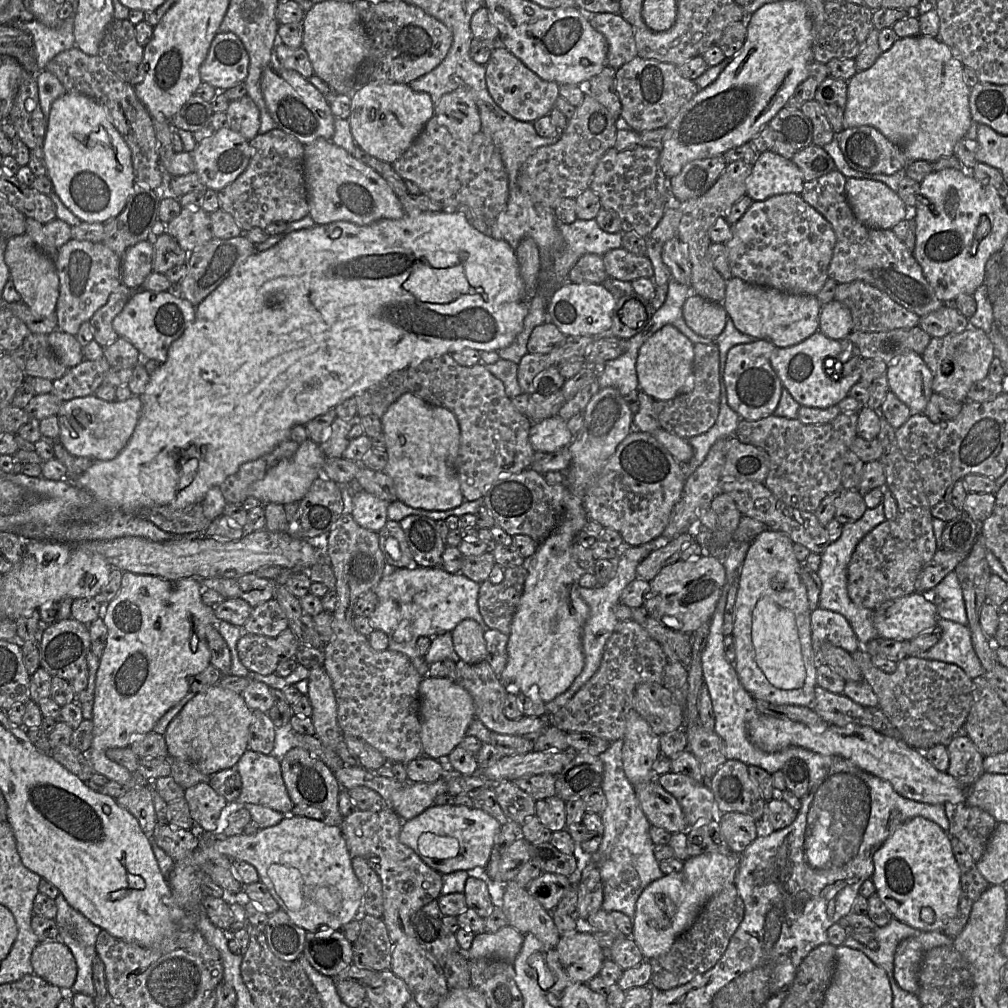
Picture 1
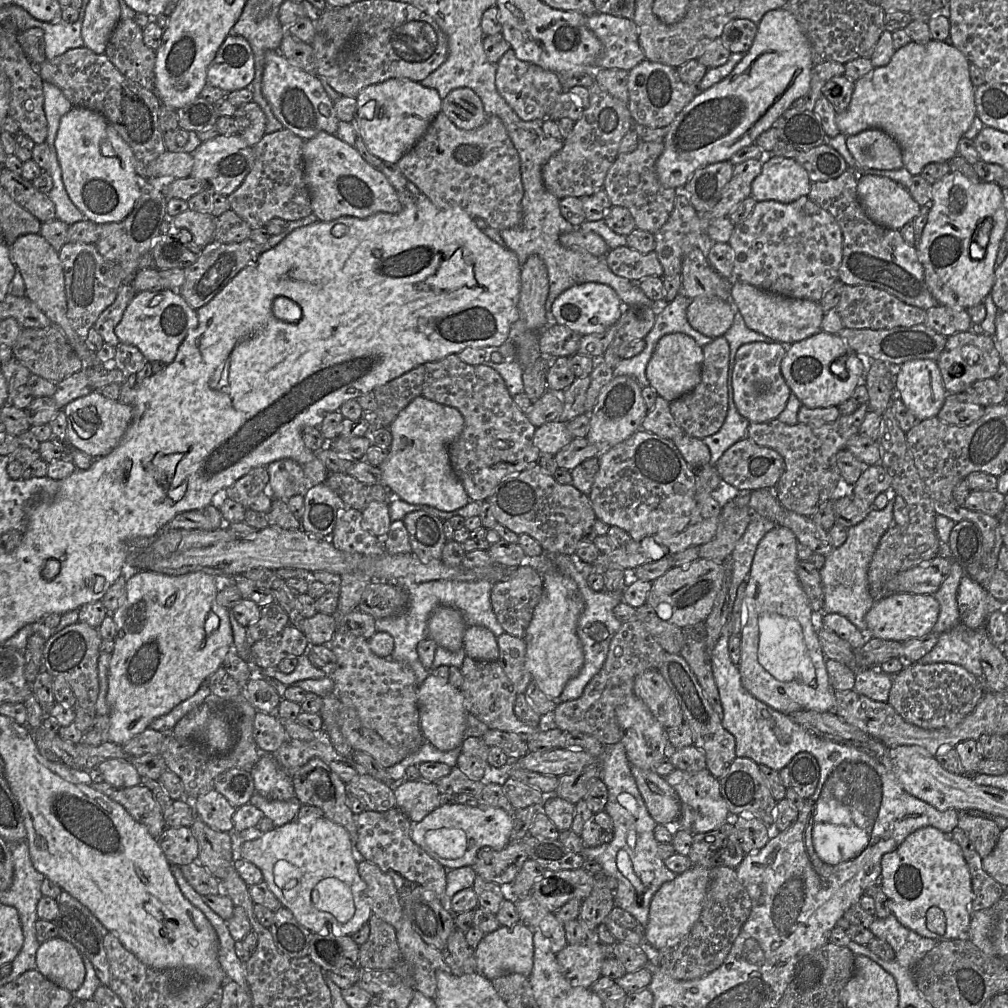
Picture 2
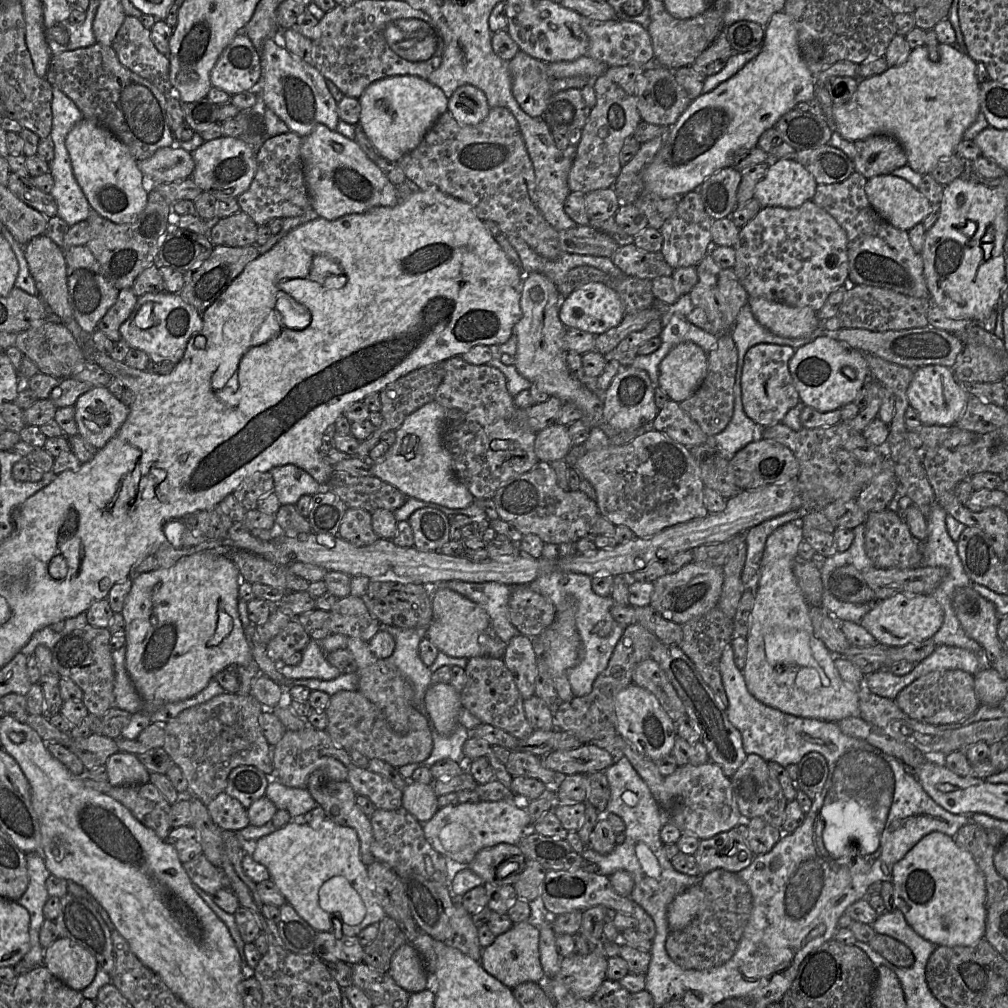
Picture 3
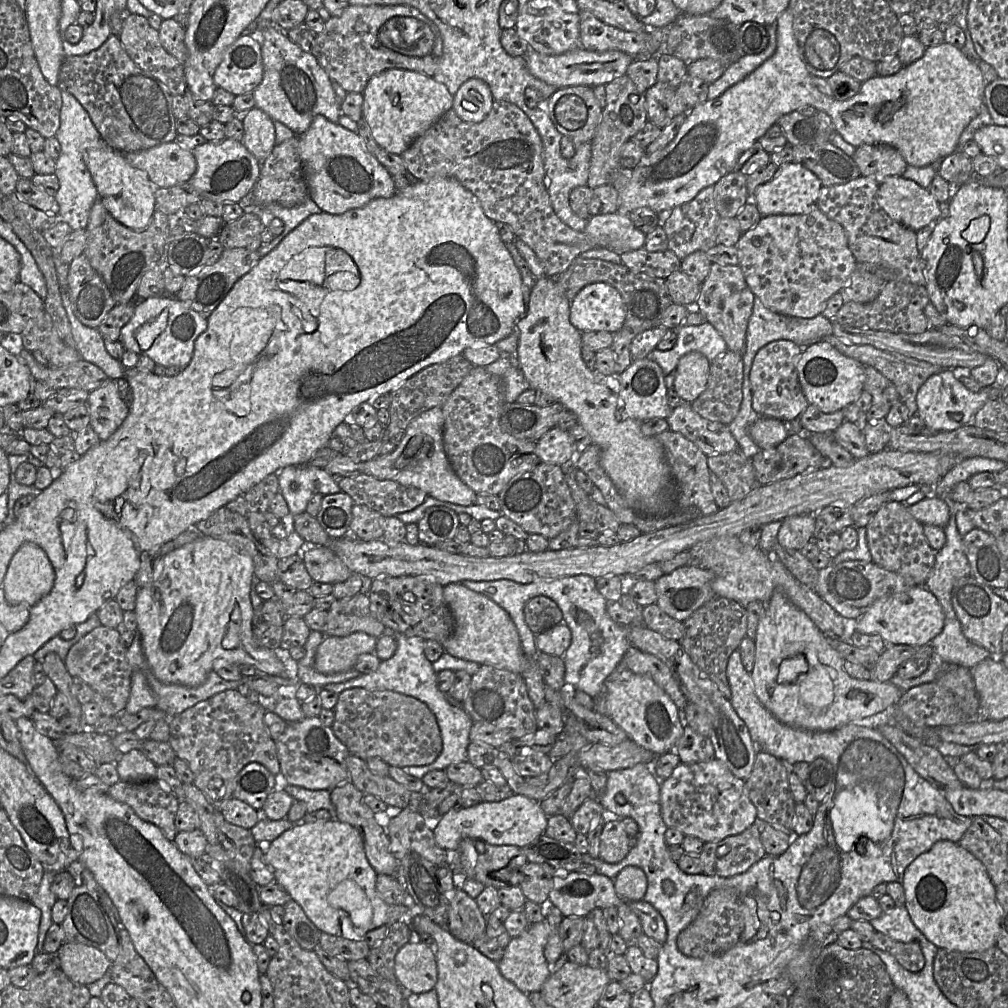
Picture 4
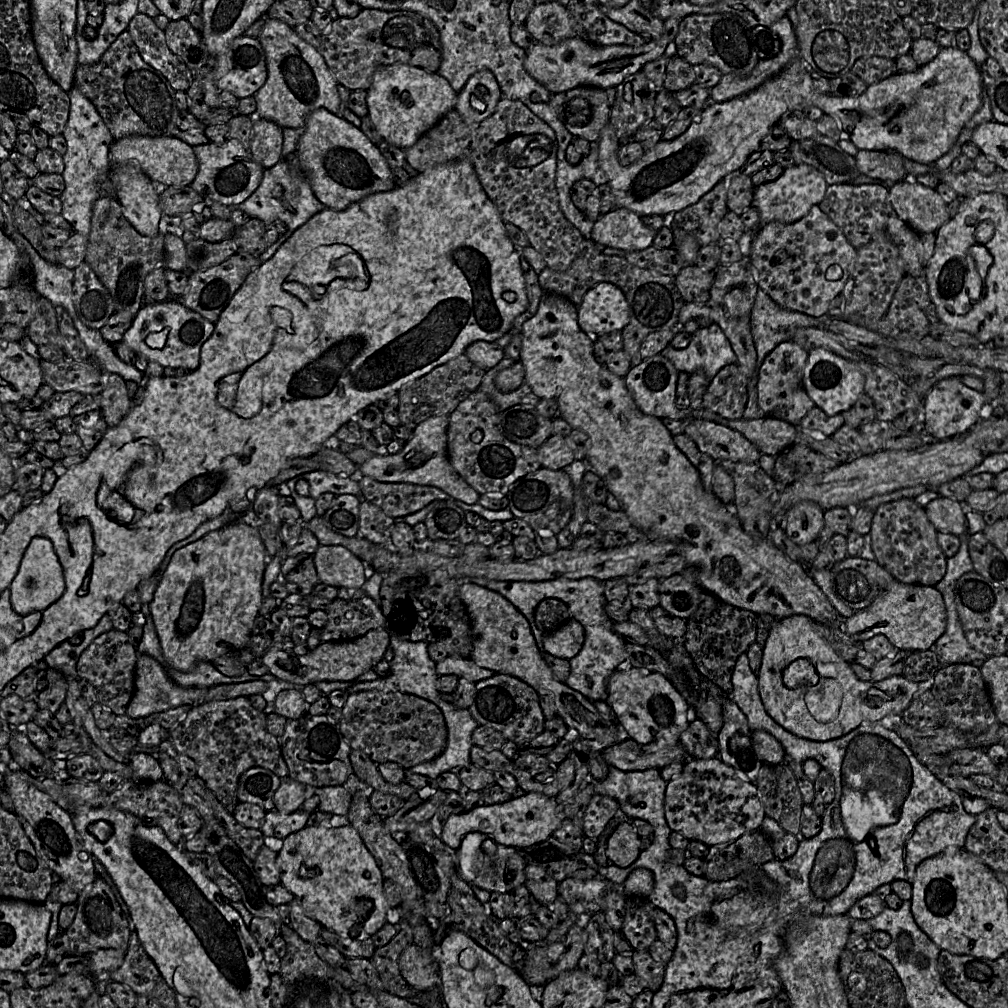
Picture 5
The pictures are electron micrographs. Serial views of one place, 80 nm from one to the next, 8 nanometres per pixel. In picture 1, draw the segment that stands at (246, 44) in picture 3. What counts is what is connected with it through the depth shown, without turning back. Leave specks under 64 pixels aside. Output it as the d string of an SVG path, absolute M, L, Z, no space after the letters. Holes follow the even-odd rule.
M219 32L200 66L200 78L217 91L224 92L245 81L249 62L248 52L240 38L231 32Z

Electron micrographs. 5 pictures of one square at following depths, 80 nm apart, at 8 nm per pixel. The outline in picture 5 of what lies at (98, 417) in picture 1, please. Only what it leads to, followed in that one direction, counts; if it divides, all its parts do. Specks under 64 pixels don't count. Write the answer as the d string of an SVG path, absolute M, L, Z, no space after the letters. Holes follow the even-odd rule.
M110 374L103 391L99 394L99 410L108 428L118 426L128 415L132 401L128 396L126 380L118 374Z

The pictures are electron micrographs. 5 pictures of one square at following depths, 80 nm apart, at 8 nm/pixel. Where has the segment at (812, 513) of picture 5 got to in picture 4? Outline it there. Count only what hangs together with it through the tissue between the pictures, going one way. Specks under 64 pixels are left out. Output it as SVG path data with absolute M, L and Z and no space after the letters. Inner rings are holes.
M815 514L793 515L782 520L776 542L789 549L801 550L814 539Z

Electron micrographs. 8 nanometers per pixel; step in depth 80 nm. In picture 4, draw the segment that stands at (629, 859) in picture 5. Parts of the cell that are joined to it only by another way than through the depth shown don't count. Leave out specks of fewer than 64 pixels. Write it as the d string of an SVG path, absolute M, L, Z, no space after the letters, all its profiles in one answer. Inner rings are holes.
M621 821L604 823L600 836L600 858L608 863L618 863L629 853L631 839Z

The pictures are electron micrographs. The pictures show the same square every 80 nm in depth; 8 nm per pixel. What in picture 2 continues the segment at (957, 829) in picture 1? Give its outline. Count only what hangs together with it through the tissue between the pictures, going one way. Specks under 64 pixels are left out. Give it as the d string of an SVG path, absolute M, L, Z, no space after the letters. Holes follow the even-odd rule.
M960 812L957 827L967 834L982 858L993 851L1002 831L994 821L972 816L968 812Z

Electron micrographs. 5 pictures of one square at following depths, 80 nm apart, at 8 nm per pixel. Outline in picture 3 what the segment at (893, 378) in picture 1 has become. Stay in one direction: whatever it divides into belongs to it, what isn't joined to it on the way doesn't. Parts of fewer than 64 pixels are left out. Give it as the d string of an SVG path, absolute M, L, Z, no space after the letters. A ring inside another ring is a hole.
M925 365L914 370L913 378L907 390L910 407L918 413L925 425L955 425L963 414L971 396L964 385L960 384L951 368L943 365Z

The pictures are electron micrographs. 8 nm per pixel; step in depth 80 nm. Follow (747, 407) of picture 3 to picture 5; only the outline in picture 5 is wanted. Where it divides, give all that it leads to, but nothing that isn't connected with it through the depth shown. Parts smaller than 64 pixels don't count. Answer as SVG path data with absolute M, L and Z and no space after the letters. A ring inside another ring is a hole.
M792 341L777 345L758 370L757 402L766 416L799 426L803 417L815 407L803 384L803 371L808 352Z

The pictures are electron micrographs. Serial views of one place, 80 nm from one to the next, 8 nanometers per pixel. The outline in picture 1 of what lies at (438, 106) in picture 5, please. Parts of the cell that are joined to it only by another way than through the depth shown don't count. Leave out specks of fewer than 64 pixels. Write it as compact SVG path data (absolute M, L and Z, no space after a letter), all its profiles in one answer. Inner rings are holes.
M367 84L352 92L348 122L357 146L393 164L409 149L434 114L435 105L425 92L415 92L407 84Z

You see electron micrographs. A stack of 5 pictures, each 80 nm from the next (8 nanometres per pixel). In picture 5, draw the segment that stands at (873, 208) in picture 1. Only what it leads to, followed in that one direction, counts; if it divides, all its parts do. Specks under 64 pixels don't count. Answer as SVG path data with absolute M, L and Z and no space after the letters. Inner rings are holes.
M908 179L888 187L897 216L917 232L936 233L951 219L948 204L936 189Z

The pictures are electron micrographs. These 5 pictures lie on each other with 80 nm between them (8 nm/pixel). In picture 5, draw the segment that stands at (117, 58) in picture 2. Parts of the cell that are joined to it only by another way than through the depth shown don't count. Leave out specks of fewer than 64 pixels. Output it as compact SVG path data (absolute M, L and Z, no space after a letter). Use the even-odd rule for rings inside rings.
M137 13L129 22L127 31L142 59L161 72L174 91L186 92L195 74L169 49L164 31L156 26L153 19Z

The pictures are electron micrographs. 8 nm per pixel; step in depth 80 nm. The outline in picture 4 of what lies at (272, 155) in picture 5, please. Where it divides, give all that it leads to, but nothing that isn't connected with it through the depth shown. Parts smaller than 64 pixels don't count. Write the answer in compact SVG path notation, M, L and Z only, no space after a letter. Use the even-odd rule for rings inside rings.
M257 107L240 117L244 129L242 143L262 163L276 145L274 121Z

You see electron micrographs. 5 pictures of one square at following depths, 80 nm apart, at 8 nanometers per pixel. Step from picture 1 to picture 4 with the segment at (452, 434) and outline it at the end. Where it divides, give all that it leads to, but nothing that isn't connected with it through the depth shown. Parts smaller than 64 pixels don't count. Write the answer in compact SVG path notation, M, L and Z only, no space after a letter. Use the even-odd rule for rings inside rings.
M440 407L432 408L415 418L404 430L404 436L393 452L377 455L363 462L364 474L381 480L393 480L405 486L424 491L428 496L459 504L475 504L477 494L454 472L443 445L444 415Z

